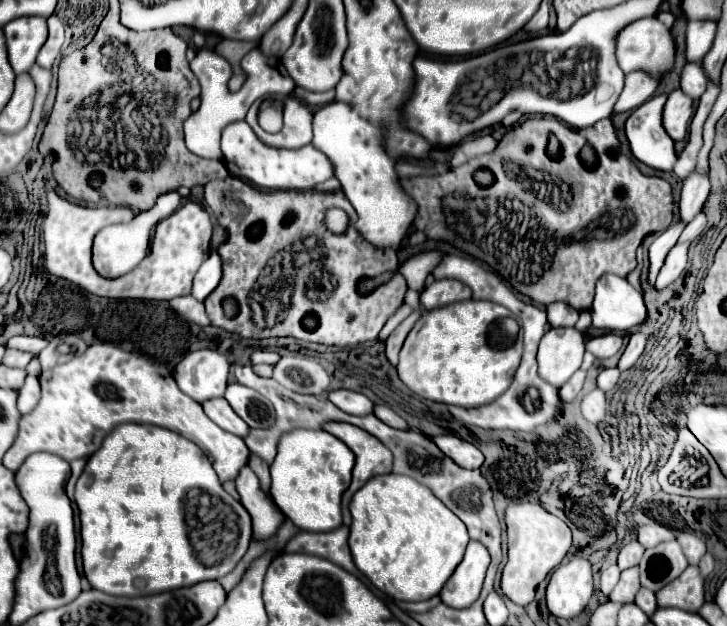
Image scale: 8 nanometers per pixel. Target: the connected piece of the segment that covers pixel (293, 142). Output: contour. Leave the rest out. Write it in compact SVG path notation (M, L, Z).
M284 97L282 105L284 105L284 127L280 133L272 135L266 133L260 125L258 125L258 115L261 100L255 101L247 112L246 122L254 133L258 135L258 139L270 147L284 147L284 149L300 149L304 145L308 145L312 141L312 111L298 101L296 97Z

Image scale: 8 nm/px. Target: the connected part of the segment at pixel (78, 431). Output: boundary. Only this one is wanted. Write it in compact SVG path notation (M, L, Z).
M110 343L90 345L84 355L74 357L72 361L54 367L48 375L40 375L40 385L42 385L42 399L40 399L38 407L20 419L18 437L16 437L14 445L4 455L4 465L10 471L16 471L24 463L24 459L36 451L48 451L48 453L54 453L54 455L66 459L66 461L74 461L78 457L90 457L94 451L98 451L104 437L114 427L118 427L122 423L158 425L158 427L170 429L170 431L190 439L210 457L222 483L234 481L238 477L240 469L248 463L250 451L248 451L244 439L220 429L214 421L210 421L206 417L202 405L178 389L172 373L164 365L158 365L144 355L122 351Z

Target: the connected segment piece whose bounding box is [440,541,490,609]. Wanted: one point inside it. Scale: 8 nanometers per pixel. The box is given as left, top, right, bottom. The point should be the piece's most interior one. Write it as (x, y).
(462, 589)

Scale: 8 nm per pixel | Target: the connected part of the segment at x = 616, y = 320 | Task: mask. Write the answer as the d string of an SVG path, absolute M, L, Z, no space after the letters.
M606 273L596 283L596 297L590 313L596 329L630 331L644 323L646 305L642 293L626 279Z

